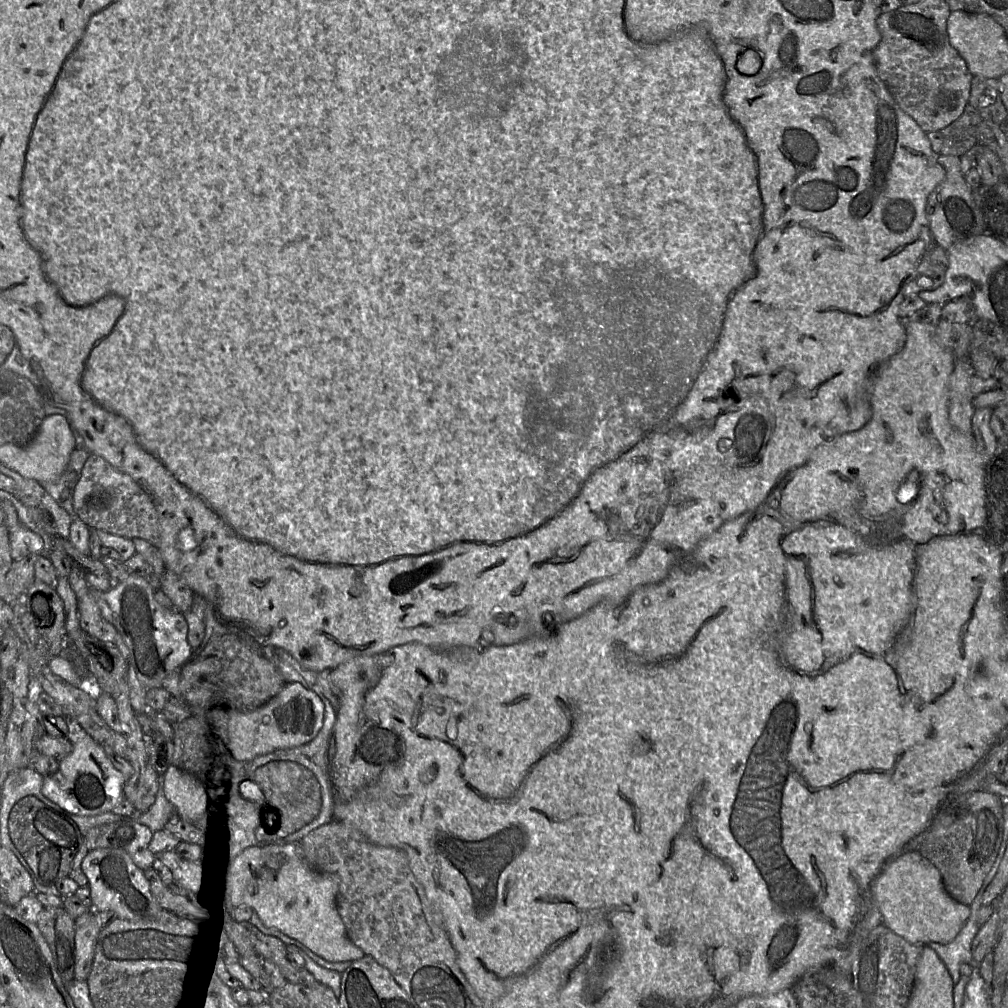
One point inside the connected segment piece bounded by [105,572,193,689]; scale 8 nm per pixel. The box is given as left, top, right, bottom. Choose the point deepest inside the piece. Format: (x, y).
(156, 637)

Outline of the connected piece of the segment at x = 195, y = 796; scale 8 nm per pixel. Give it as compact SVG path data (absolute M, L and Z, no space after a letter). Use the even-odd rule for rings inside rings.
M173 765L163 775L163 790L176 815L190 825L198 821L208 804L202 782Z

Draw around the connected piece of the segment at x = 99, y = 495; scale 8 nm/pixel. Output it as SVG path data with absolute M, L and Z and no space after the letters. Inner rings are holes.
M89 454L73 494L75 518L79 518L90 529L100 529L130 539L142 538L156 548L160 547L160 529L156 505L148 492L130 475L110 465L103 457Z

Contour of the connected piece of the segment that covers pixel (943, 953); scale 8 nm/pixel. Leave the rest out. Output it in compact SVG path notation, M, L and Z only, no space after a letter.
M989 871L984 877L980 890L972 903L969 905L971 907L969 919L961 928L956 937L949 943L942 944L939 942L929 942L924 944L930 946L936 951L938 956L947 967L953 984L956 984L961 977L959 969L962 963L968 963L973 969L979 969L978 963L973 959L971 945L976 934L980 930L980 926L977 923L977 912L982 905L982 896L985 891L985 889L982 888L988 875Z

